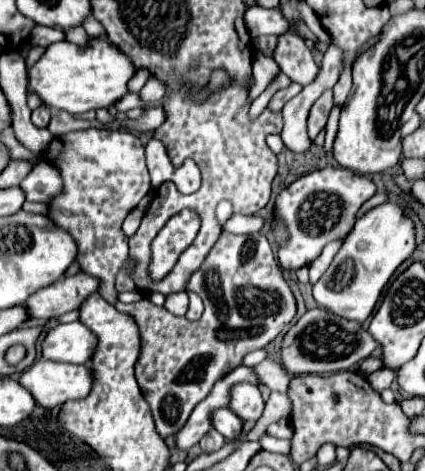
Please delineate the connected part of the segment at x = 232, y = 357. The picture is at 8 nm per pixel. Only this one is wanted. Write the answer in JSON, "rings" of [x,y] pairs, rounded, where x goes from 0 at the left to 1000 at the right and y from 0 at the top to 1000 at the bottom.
{"rings":[[[522,495],[475,567],[447,588],[442,618],[461,618],[480,639],[480,665],[456,686],[438,673],[414,673],[395,665],[386,652],[367,652],[348,631],[334,631],[329,639],[306,648],[292,648],[282,639],[273,643],[273,656],[320,673],[320,686],[329,694],[334,749],[320,771],[320,805],[344,851],[353,856],[367,915],[381,932],[414,928],[414,919],[442,894],[461,856],[489,839],[499,817],[518,800],[532,800],[546,783],[569,775],[579,749],[626,737],[696,673],[692,622],[664,584],[664,571],[645,546],[631,507],[616,495]]]}

